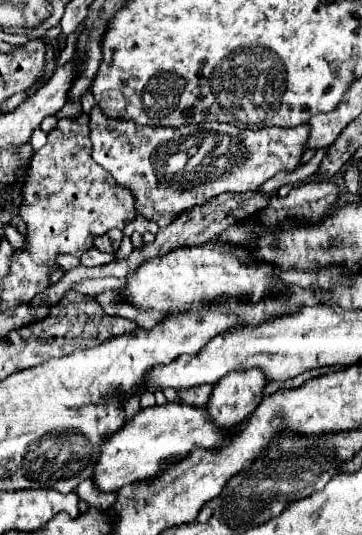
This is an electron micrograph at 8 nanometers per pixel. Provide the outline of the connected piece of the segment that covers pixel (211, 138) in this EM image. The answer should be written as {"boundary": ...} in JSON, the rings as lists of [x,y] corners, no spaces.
{"boundary":[[[94,107],[90,113],[90,139],[92,139],[92,159],[102,165],[108,173],[112,173],[112,177],[126,189],[132,191],[134,201],[136,201],[136,211],[140,215],[144,215],[150,221],[156,221],[158,227],[168,227],[182,211],[208,203],[210,199],[222,195],[222,193],[246,193],[246,191],[256,191],[264,181],[268,181],[270,177],[274,177],[280,171],[294,171],[296,167],[302,165],[302,153],[306,151],[306,143],[310,137],[310,125],[298,125],[292,129],[284,129],[284,127],[270,127],[270,129],[258,129],[258,131],[250,131],[250,129],[238,129],[234,125],[226,125],[226,123],[200,123],[200,125],[182,125],[182,127],[152,127],[152,125],[136,125],[130,121],[118,121],[118,119],[110,119],[106,115],[102,115],[100,107]]]}

